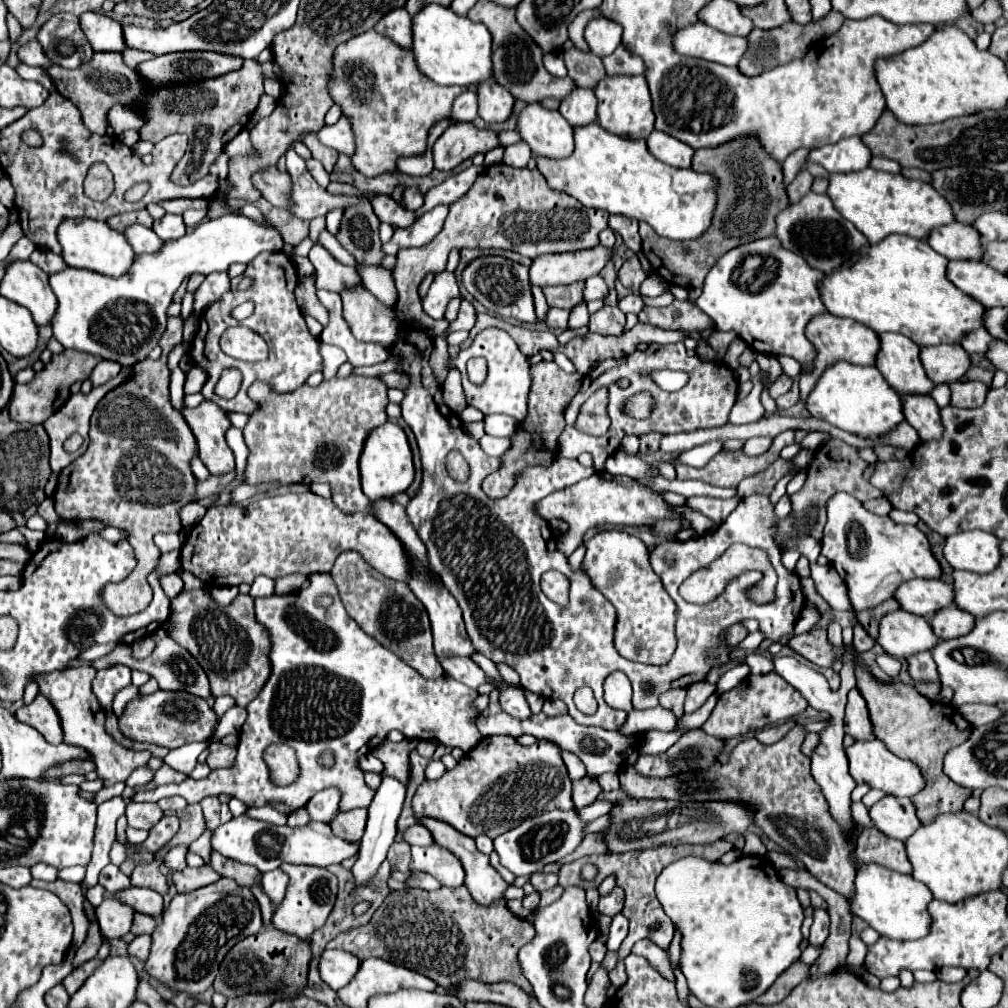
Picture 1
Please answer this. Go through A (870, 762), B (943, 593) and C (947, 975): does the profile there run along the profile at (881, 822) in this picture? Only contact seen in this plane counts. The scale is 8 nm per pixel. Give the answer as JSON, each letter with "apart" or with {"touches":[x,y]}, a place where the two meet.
{"A":{"touches":[898,796]},"B":"apart","C":"apart"}

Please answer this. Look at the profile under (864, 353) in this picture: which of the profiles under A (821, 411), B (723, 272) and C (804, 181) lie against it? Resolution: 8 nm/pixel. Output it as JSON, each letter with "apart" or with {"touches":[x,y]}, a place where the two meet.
{"A":{"touches":[832,364]},"B":{"touches":[809,340]},"C":"apart"}

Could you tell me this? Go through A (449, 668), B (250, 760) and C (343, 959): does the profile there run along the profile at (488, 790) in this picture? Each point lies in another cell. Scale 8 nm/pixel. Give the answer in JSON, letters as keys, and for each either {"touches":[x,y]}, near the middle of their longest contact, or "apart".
{"A":"apart","B":{"touches":[474,746]},"C":"apart"}

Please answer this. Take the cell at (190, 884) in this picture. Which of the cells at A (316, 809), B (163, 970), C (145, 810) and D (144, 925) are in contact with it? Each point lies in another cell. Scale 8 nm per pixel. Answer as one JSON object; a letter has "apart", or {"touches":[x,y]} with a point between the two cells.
{"A":"apart","B":{"touches":[201,887]},"C":"apart","D":"apart"}

